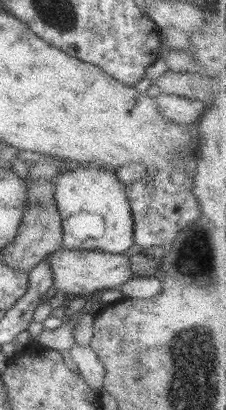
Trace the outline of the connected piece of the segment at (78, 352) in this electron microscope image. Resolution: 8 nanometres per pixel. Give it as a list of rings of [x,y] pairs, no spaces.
[[[76,344],[70,351],[73,362],[77,366],[80,376],[90,388],[101,390],[105,376],[104,364],[99,360],[97,353],[89,346]]]

